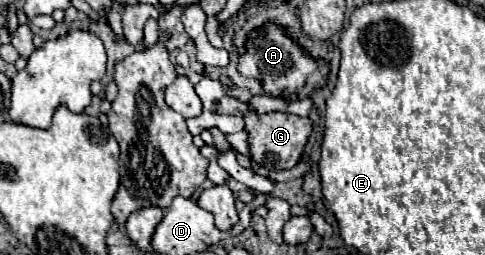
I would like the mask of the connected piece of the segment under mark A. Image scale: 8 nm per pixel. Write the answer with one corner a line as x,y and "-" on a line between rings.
266,25
264,29
256,29
246,43
246,53
240,57
238,71
246,77
260,79
264,89
272,95
288,95
288,99
304,99
314,89
326,85
328,65
324,61
310,59
298,45
292,43
284,35
284,29
276,25

